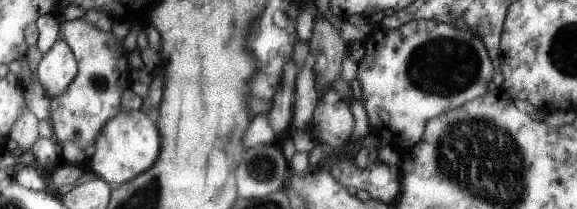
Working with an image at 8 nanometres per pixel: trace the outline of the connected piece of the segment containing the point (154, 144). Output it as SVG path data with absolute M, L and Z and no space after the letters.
M122 109L100 128L90 153L90 168L95 176L114 185L120 185L138 177L140 173L150 169L159 158L160 134L156 128L154 115L144 110Z

